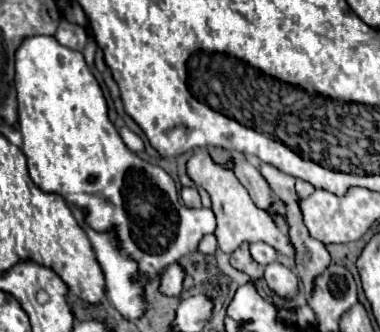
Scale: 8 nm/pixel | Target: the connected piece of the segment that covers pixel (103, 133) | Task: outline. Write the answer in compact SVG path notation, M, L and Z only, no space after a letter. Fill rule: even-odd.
M40 35L26 39L16 51L16 91L20 113L18 123L24 141L22 151L28 159L32 181L44 193L60 195L78 217L82 215L80 219L86 227L100 233L112 231L116 235L120 253L136 259L140 267L140 283L148 283L162 275L170 263L194 253L204 235L214 233L216 217L212 209L202 207L198 211L188 211L180 203L172 177L164 169L140 159L124 145L114 123L108 119L102 89L80 51L60 45L54 37Z

